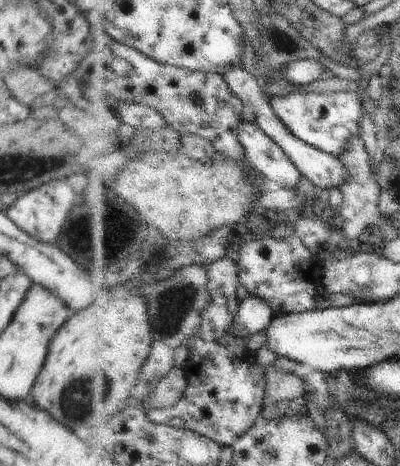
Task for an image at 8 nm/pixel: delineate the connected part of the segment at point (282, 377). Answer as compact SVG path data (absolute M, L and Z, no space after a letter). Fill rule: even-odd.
M274 362L268 367L268 394L266 406L273 402L287 402L305 397L305 379L279 368Z

